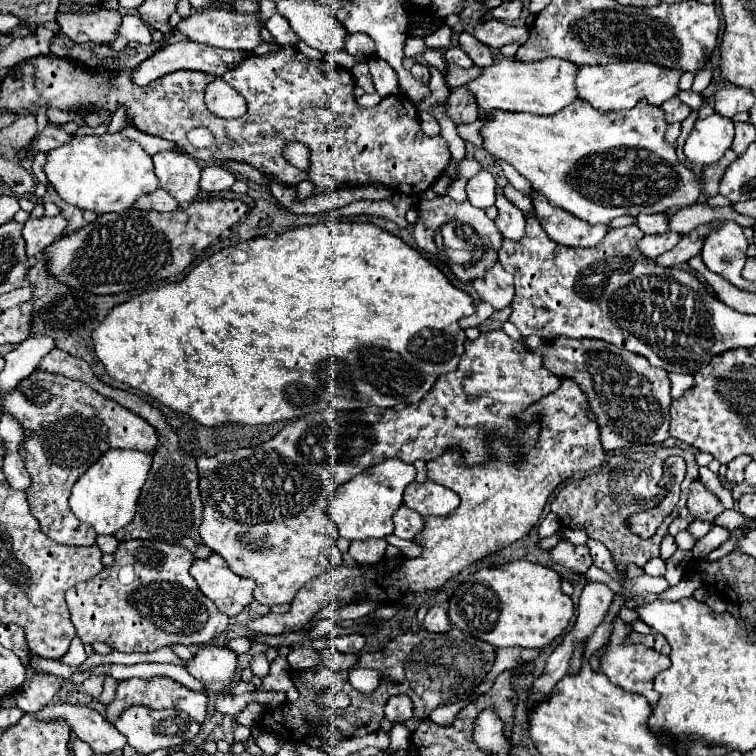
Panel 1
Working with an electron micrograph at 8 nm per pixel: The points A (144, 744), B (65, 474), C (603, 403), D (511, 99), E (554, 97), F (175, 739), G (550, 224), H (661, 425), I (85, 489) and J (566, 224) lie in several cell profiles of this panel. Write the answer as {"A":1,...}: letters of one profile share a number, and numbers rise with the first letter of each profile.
{"A":1,"B":2,"C":3,"D":4,"E":4,"F":1,"G":5,"H":3,"I":6,"J":5}

